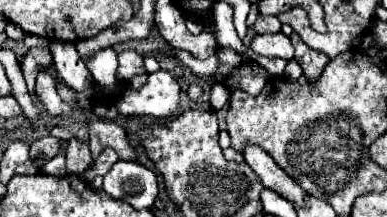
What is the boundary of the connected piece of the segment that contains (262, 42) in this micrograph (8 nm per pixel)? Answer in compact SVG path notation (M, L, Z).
M269 33L269 35L255 35L249 43L249 49L253 53L265 55L265 57L283 57L293 59L293 45L287 35L283 33Z

